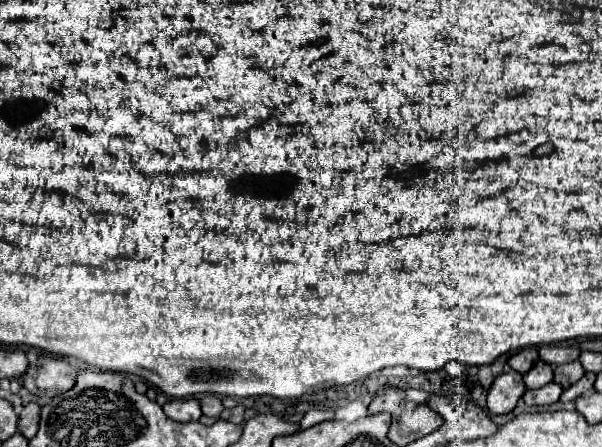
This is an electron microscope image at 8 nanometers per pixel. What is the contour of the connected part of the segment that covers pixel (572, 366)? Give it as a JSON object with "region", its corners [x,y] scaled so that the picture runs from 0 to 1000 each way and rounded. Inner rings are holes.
{"region":[[[955,805],[955,810],[945,810],[945,814],[922,823],[922,855],[935,859],[935,846],[942,846],[942,859],[955,859],[968,837],[972,837],[972,828],[968,828],[965,810]]]}

